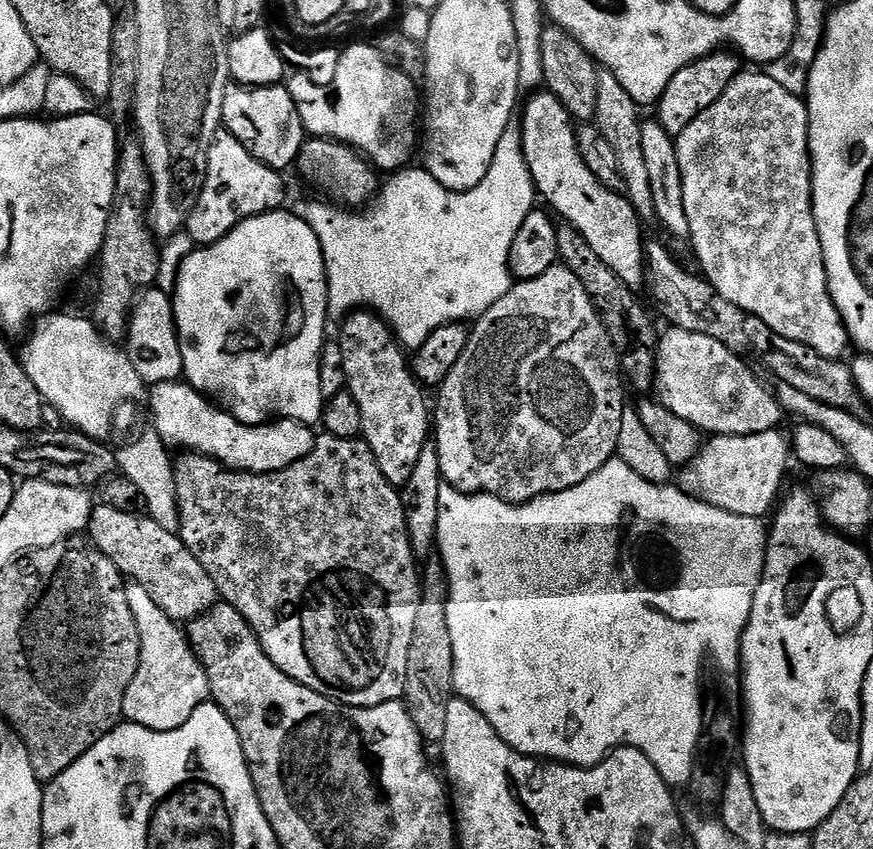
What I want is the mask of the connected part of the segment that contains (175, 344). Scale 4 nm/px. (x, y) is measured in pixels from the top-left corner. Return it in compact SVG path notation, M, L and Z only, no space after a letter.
M153 286L145 288L136 298L132 305L132 316L128 319L128 334L126 337L126 351L134 370L144 379L145 385L161 384L171 380L180 380L184 375L182 366L182 350L180 340L176 336L176 319L172 309L172 296L163 293L162 290Z

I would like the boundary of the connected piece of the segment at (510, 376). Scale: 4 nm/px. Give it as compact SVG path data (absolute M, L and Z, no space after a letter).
M556 263L546 274L538 274L538 278L521 280L513 283L512 289L490 310L479 317L471 325L466 350L462 350L462 358L450 370L450 378L438 389L440 401L434 404L434 443L438 450L440 475L443 483L449 488L457 488L460 492L497 496L508 504L525 504L539 496L549 496L551 492L570 490L578 486L578 482L586 482L590 474L602 470L606 462L616 456L618 446L618 430L622 430L622 414L626 407L624 401L625 381L620 371L620 356L612 345L606 326L600 321L590 294L578 282L578 278L563 263Z

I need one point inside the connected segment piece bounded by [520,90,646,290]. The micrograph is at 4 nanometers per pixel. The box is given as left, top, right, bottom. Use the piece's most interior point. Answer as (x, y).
(606, 219)

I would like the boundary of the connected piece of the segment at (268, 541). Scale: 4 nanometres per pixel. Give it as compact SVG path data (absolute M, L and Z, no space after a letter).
M320 434L316 436L316 444L310 454L306 454L306 458L298 458L298 462L286 466L280 472L238 472L198 452L181 457L174 464L174 482L180 511L180 540L190 550L190 554L198 558L202 570L210 574L219 599L234 606L234 610L246 618L270 662L274 662L274 666L278 666L278 670L282 670L294 682L302 682L302 686L340 704L349 704L351 708L373 708L391 700L400 700L406 690L406 662L410 659L410 644L414 642L422 572L418 567L418 557L412 553L410 546L408 513L404 511L400 492L388 481L386 474L378 470L378 462L370 446L360 438L347 440Z

